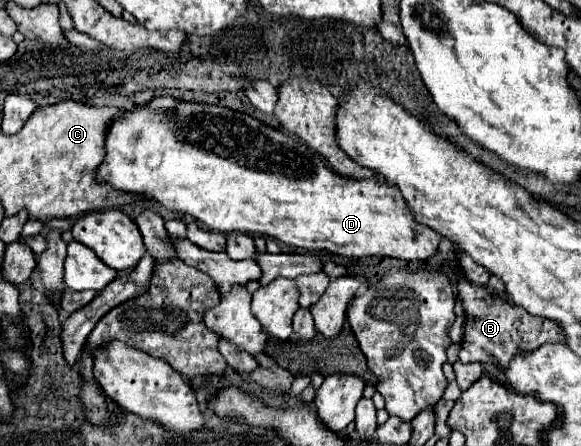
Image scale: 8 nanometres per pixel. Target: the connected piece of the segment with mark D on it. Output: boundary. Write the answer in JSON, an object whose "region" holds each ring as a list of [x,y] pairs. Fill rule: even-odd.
{"region":[[[157,96],[151,102],[147,102],[145,106],[137,106],[131,110],[123,110],[123,116],[113,120],[109,124],[109,132],[105,132],[105,160],[101,162],[101,166],[95,172],[95,180],[99,184],[111,184],[111,188],[121,190],[121,192],[129,192],[129,194],[143,194],[147,198],[151,198],[153,202],[165,206],[171,212],[179,212],[179,214],[187,214],[197,218],[199,222],[203,222],[207,228],[217,230],[217,232],[241,232],[241,234],[249,234],[249,236],[271,236],[283,244],[295,246],[295,248],[303,248],[309,252],[331,252],[331,254],[341,254],[341,256],[353,256],[353,258],[361,258],[361,256],[391,256],[391,258],[401,258],[401,260],[427,260],[429,256],[433,256],[433,252],[437,250],[441,236],[429,228],[425,228],[423,224],[417,224],[409,212],[409,208],[405,208],[405,198],[401,196],[399,188],[395,184],[389,184],[385,178],[375,176],[375,178],[367,178],[367,180],[347,180],[335,172],[331,172],[325,162],[321,160],[319,154],[315,154],[303,140],[299,140],[293,134],[283,134],[281,130],[275,130],[267,124],[263,124],[261,120],[247,116],[247,114],[237,114],[235,110],[227,110],[225,106],[219,104],[199,104],[199,102],[185,102],[179,100],[175,96]]]}

